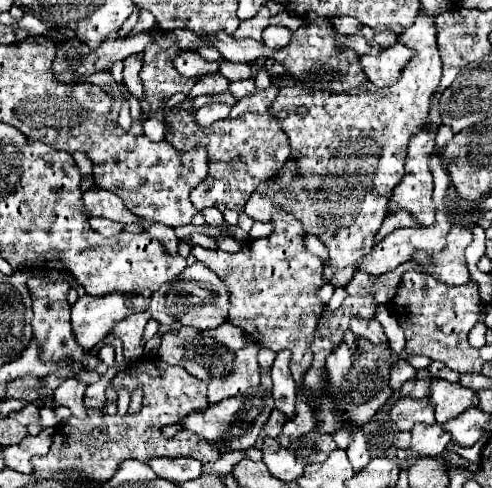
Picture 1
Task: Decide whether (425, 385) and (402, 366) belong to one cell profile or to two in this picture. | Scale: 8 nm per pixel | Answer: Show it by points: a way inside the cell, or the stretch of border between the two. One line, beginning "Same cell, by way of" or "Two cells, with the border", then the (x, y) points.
Two cells, with the border (400, 392), (400, 390), (404, 387), (404, 384), (407, 381), (413, 380), (415, 378)

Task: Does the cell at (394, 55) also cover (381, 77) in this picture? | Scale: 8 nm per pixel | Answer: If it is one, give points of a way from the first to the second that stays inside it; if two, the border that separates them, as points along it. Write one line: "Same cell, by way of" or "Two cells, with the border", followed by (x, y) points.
Same cell, by way of (386, 66)

